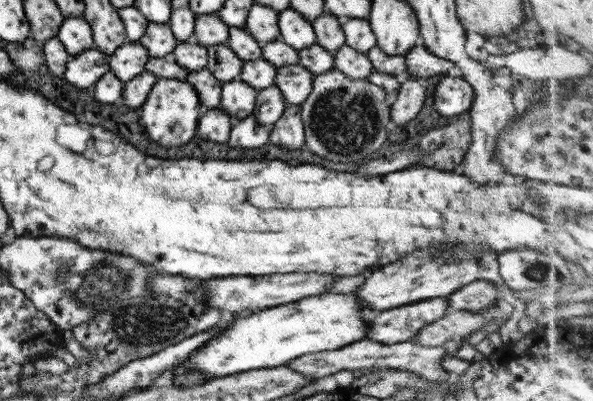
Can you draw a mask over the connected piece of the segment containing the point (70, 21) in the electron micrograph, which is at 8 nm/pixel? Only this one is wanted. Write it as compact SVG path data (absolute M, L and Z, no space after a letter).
M83 16L63 18L56 37L72 57L93 47L91 29Z

